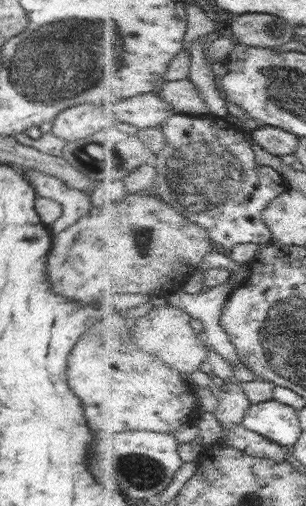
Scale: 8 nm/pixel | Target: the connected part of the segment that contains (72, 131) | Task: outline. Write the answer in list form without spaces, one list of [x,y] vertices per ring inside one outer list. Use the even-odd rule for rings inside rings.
[[[81,103],[64,109],[52,122],[52,133],[66,142],[85,139],[101,128],[117,127],[121,118],[115,113],[108,113],[101,105]]]

